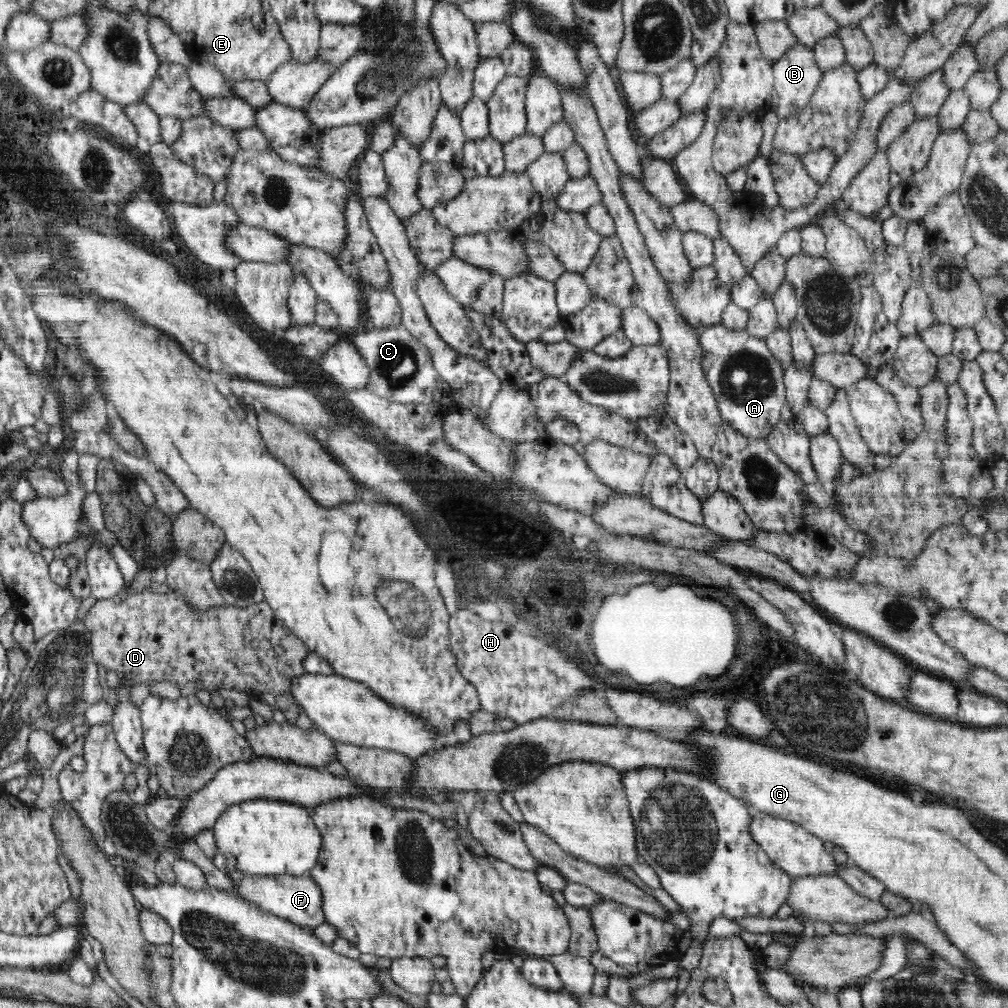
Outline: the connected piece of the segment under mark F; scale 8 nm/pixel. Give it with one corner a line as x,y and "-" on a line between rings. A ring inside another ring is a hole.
230,868
227,872
235,886
235,892
232,893
250,904
255,904
260,910
289,920
307,930
315,929
325,922
322,912
322,893
320,887
311,879
310,874
298,877
290,875
262,877
246,874
236,868

